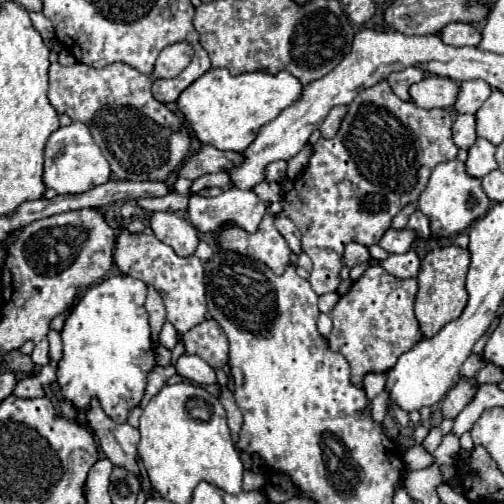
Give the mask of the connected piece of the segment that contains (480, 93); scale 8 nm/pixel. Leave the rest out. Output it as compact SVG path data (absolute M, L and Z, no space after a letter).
M476 79L476 81L464 81L460 83L460 91L454 103L454 111L456 115L464 115L464 113L476 113L480 109L480 105L490 97L492 89L488 83Z

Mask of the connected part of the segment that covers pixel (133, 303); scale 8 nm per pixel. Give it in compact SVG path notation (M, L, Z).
M116 275L88 287L68 313L60 331L64 349L56 365L56 383L78 411L86 411L90 399L98 399L110 419L126 423L128 413L140 405L146 377L156 365L144 299L146 285L140 279Z

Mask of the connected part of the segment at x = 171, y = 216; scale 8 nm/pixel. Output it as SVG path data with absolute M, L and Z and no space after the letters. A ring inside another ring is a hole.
M154 213L152 219L150 219L150 227L154 231L154 235L170 245L176 255L180 257L188 257L188 255L194 255L200 239L198 239L198 231L188 223L184 221L182 217L178 217L176 213Z

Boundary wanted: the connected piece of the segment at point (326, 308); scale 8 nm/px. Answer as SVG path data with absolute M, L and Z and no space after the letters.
M326 293L326 295L322 295L322 297L320 297L320 303L318 303L320 311L322 311L322 313L330 313L332 307L338 303L338 299L340 299L338 293Z

